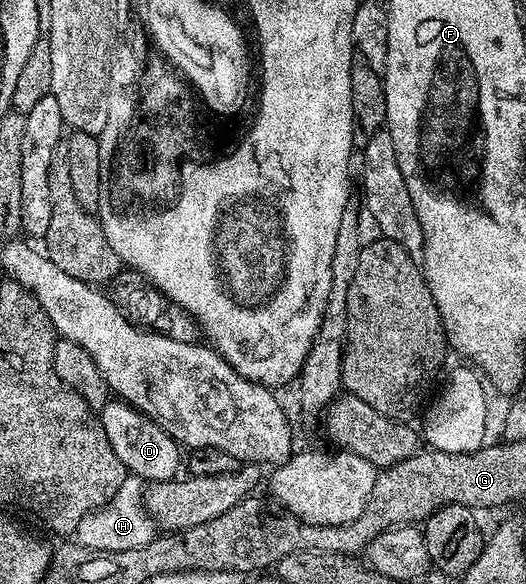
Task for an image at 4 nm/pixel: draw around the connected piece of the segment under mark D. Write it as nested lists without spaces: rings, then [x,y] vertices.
[[[120,398],[109,399],[98,415],[106,438],[110,438],[110,446],[114,446],[114,454],[118,454],[128,473],[145,482],[177,479],[176,471],[182,468],[182,448],[163,426]]]

